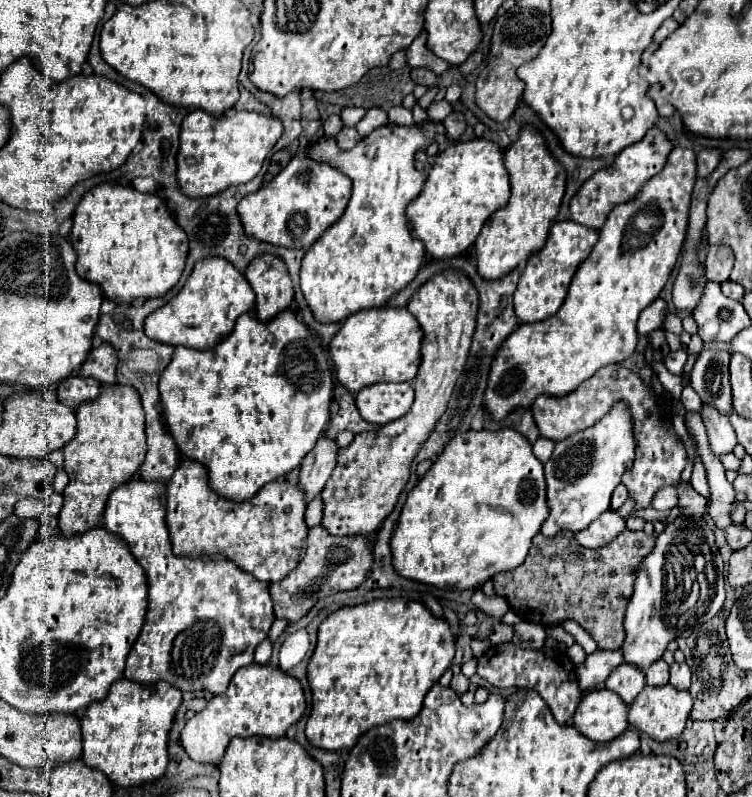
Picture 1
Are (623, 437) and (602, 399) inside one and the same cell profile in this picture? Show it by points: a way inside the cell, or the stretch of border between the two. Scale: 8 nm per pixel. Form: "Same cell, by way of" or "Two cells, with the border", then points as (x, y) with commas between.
Two cells, with the border (594, 425), (601, 418), (604, 418), (617, 402), (624, 402), (624, 405), (627, 405), (630, 410), (632, 423), (634, 423), (635, 453)

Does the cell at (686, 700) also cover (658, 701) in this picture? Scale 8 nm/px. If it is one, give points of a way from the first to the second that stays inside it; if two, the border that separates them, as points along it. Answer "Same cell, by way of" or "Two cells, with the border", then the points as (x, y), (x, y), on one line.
Same cell, by way of (673, 706), (665, 711)

